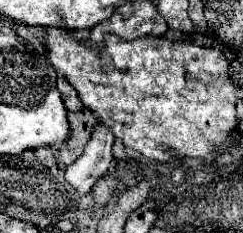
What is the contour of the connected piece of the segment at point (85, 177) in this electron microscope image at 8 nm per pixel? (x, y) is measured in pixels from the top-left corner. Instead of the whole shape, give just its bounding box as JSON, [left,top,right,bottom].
[65,123,113,189]

